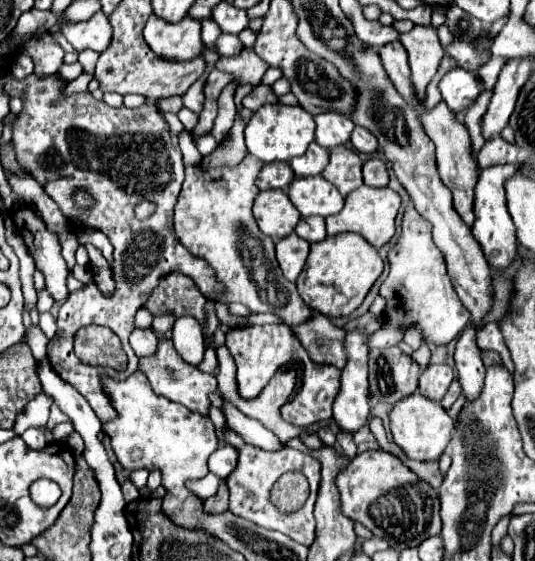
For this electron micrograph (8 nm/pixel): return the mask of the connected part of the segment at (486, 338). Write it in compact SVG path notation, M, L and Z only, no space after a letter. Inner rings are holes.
M484 323L482 327L476 329L476 345L480 349L492 349L492 351L498 351L500 357L504 359L504 365L508 367L510 373L514 373L514 364L510 355L508 355L508 347L498 331L498 325L496 323Z

